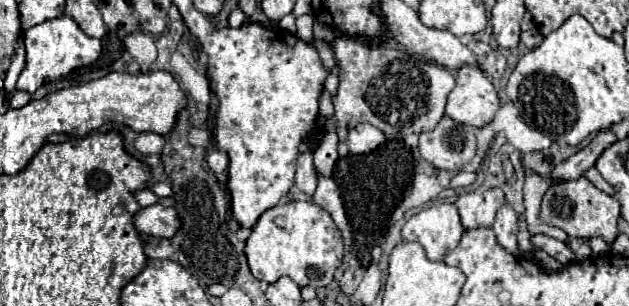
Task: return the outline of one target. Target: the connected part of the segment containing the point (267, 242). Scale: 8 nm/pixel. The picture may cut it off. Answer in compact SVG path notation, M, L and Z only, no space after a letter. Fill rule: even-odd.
M300 200L300 202L288 202L288 204L278 204L274 208L268 208L268 212L264 212L260 220L256 220L256 224L252 226L244 252L248 258L250 272L258 280L276 282L280 276L290 276L300 288L302 286L320 288L320 286L328 286L334 280L334 272L342 262L342 236L334 220L324 208L320 208L312 200Z

